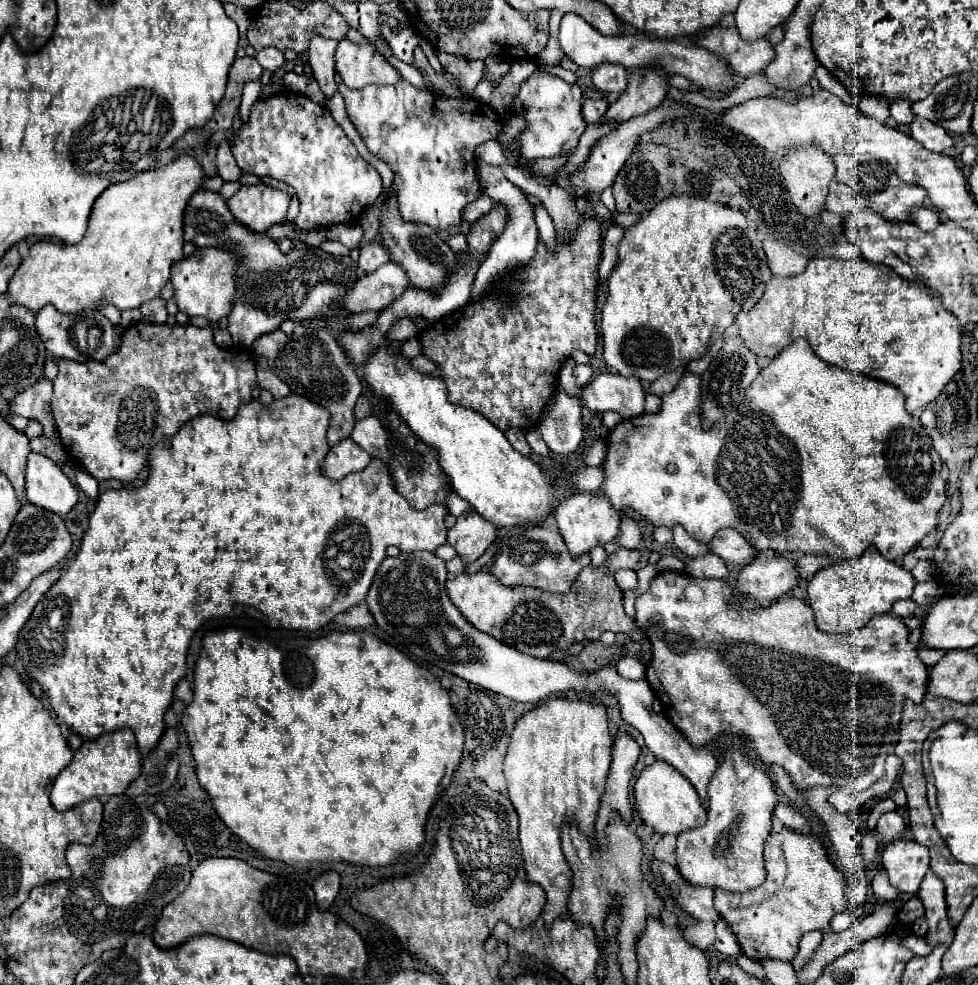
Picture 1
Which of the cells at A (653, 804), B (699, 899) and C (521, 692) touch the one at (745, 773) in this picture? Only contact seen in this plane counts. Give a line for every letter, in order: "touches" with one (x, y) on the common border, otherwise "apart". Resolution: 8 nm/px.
A: touches (698, 826)
B: touches (689, 883)
C: touches (709, 782)

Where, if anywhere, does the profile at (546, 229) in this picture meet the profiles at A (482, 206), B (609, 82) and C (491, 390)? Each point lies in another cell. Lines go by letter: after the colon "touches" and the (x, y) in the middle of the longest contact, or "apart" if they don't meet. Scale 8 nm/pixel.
A: apart
B: apart
C: touches (546, 246)

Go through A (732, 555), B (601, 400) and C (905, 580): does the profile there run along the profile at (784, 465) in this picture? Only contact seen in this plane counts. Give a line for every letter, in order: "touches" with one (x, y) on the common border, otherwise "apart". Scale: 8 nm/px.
A: touches (741, 536)
B: touches (634, 416)
C: touches (864, 552)

